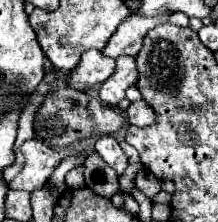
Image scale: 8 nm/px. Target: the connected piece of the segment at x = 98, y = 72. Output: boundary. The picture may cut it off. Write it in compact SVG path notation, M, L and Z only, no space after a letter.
M90 49L82 55L80 65L72 71L72 87L74 89L88 89L94 83L106 81L114 73L116 61L112 57L104 57L102 51Z

